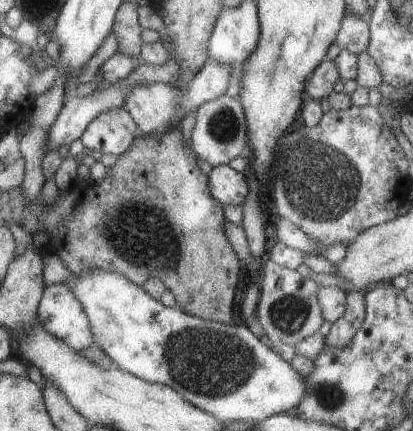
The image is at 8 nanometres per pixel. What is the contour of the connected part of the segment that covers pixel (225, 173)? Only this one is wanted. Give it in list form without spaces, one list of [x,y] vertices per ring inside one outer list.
[[[228,165],[212,167],[208,178],[210,196],[223,207],[241,205],[244,202],[248,186],[243,173],[234,171]]]

